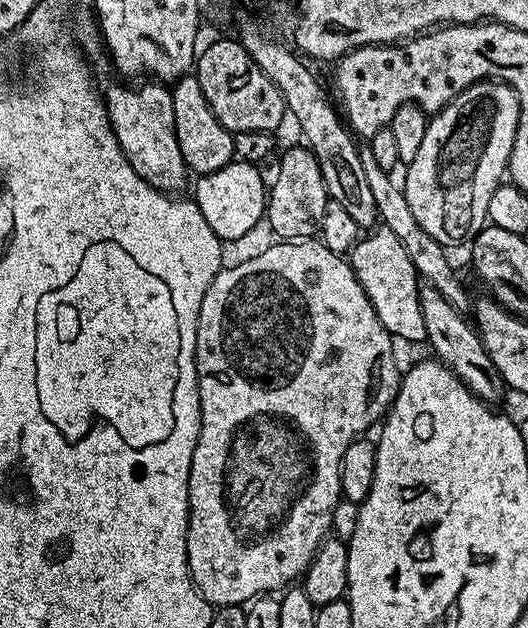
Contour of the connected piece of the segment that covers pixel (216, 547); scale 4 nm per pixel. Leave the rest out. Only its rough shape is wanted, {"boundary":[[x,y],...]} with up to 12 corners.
{"boundary":[[316,238],[196,319],[186,554],[213,606],[303,577],[394,338]]}

